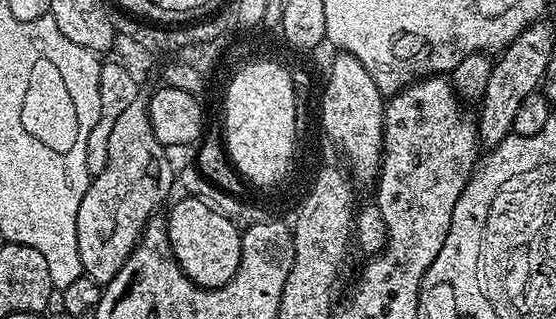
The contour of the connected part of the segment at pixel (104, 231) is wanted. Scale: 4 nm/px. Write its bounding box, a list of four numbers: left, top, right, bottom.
[77,98,175,285]

